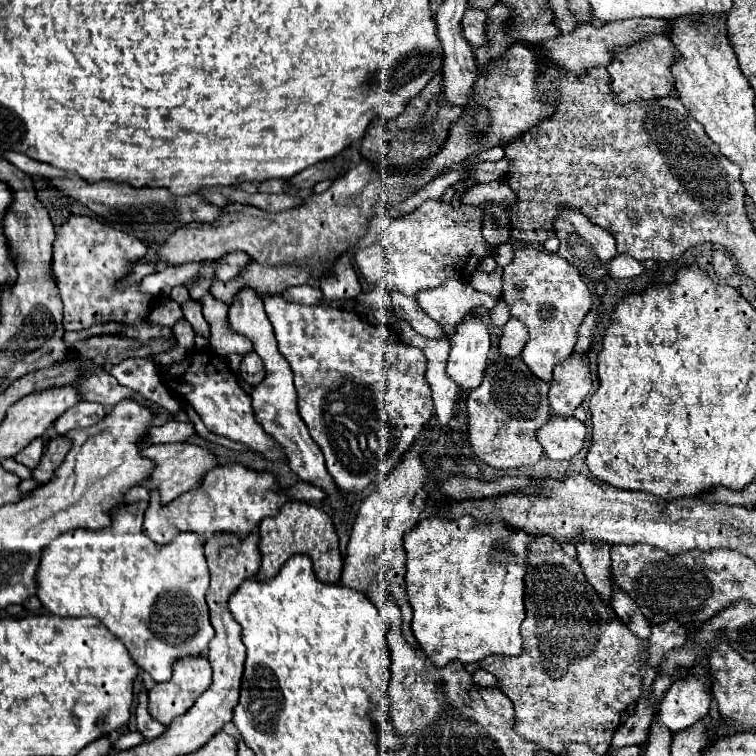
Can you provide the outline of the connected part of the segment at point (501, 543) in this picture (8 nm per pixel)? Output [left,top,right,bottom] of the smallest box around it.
[404,515,530,667]

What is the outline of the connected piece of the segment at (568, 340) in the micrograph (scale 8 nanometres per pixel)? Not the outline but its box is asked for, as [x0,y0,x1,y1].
[502,247,592,381]

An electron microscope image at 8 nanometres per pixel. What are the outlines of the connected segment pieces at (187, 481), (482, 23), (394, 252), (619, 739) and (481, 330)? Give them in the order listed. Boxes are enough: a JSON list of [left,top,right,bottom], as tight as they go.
[[142,443,218,505],[462,9,488,47],[354,201,488,297],[610,699,654,751],[446,309,490,395]]

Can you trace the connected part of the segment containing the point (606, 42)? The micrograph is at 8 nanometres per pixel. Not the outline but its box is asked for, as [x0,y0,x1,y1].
[540,17,668,75]

